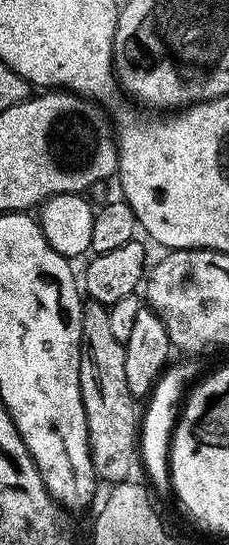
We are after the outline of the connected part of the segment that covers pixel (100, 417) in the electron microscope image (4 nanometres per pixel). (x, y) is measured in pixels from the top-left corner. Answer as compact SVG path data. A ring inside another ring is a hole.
M86 303L81 309L81 361L79 386L83 394L83 410L87 414L91 466L98 481L112 486L130 479L133 463L139 460L139 429L142 417L138 401L127 390L123 366L125 345L111 331L111 318L104 304Z

